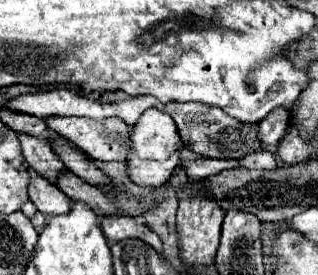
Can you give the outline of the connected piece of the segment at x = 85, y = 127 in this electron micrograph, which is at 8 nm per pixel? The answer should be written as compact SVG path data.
M50 116L44 120L50 130L78 146L82 152L86 152L94 160L118 160L126 162L130 154L130 126L120 118L108 118L108 120L90 120L90 118L62 118L62 116Z

